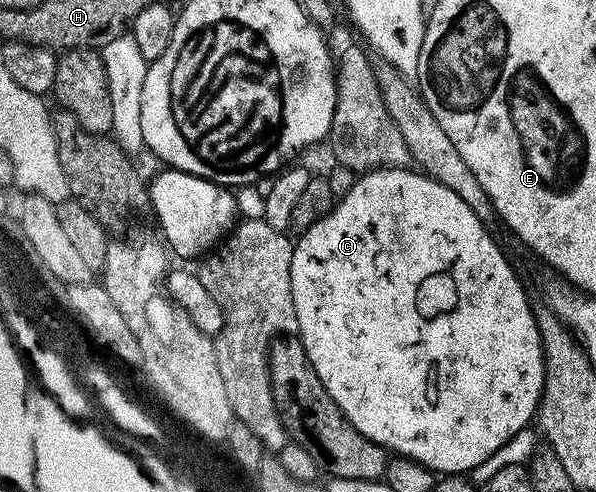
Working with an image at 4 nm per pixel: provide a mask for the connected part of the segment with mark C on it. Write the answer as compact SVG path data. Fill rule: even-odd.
M412 167L370 169L359 174L347 195L339 198L314 227L303 230L292 246L290 291L294 295L298 336L318 379L322 379L322 387L330 391L330 399L338 403L344 418L350 419L366 439L383 445L393 454L421 461L437 475L467 474L478 467L478 463L490 459L509 439L525 432L537 416L544 390L544 348L536 326L536 313L528 302L528 293L519 275L488 234L488 228L450 187L438 183L427 173Z

